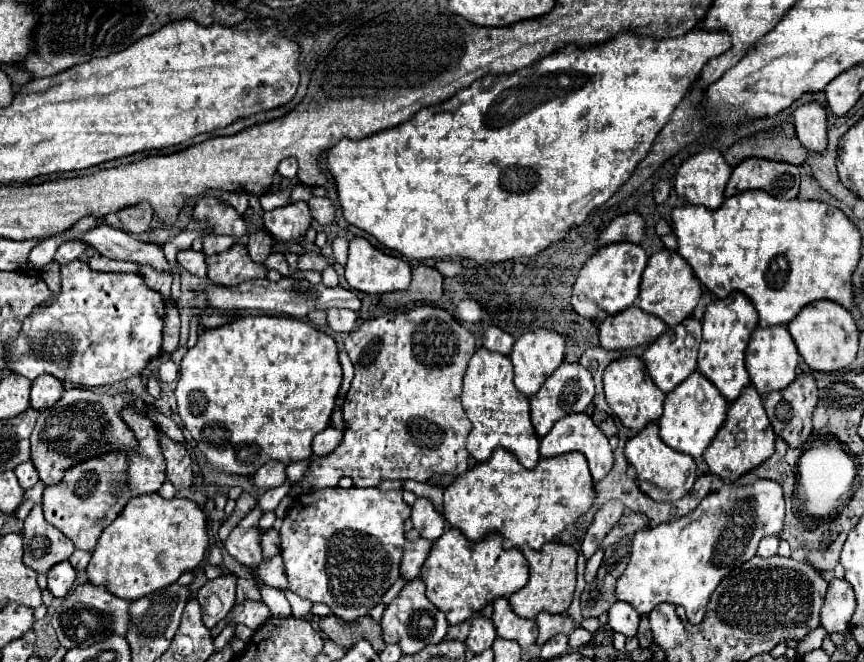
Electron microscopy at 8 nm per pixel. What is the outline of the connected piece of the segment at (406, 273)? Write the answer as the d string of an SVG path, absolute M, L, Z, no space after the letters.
M355 237L349 243L349 259L345 265L345 279L355 291L363 293L389 293L389 291L403 291L411 283L411 265L399 257L387 255L373 247L365 237Z

